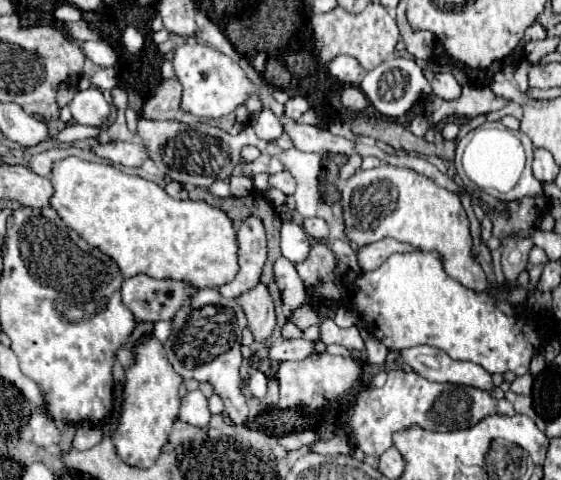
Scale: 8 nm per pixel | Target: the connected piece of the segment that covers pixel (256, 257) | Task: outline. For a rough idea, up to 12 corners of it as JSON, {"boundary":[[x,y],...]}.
{"boundary":[[255,215],[237,229],[239,273],[223,297],[237,299],[259,283],[267,259],[263,221]]}

